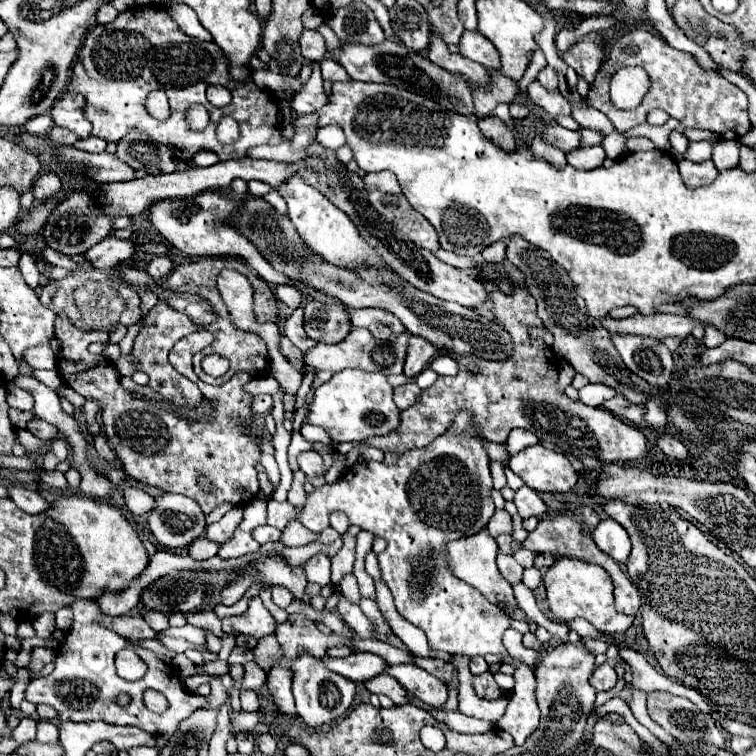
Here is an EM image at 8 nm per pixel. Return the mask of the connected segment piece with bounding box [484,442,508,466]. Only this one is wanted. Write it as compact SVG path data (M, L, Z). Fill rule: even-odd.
M484 442L484 448L488 450L488 456L494 458L494 460L500 460L504 466L508 462L508 454L506 454L506 448L502 444L492 444L492 442Z

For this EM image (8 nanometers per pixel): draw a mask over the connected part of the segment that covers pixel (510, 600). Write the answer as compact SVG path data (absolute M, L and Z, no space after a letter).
M486 528L480 530L478 534L474 534L474 536L470 536L470 538L460 538L460 540L454 540L454 542L448 544L448 562L450 562L450 568L452 568L454 576L468 582L470 586L480 590L490 602L502 606L504 610L508 610L508 614L512 614L518 608L518 604L514 600L510 582L506 582L502 578L502 574L496 566L496 554L498 554L498 544L488 534Z

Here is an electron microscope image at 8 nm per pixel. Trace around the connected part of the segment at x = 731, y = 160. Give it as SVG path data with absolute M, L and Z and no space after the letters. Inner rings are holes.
M720 140L714 144L712 152L712 162L716 164L718 170L728 170L738 166L738 152L740 152L740 142L738 140Z

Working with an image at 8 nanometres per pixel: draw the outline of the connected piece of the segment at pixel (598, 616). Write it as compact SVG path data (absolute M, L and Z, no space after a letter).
M558 558L544 574L544 586L546 586L550 610L560 622L570 622L572 618L580 616L586 618L598 632L610 636L626 632L634 622L634 616L624 616L616 612L612 578L602 566L588 564L584 560L574 560L574 558Z

